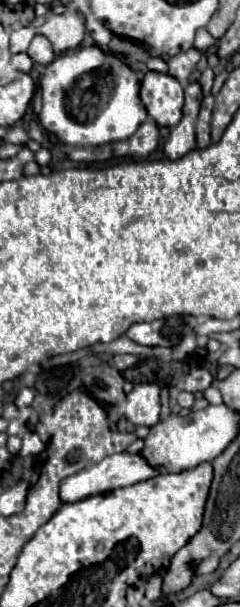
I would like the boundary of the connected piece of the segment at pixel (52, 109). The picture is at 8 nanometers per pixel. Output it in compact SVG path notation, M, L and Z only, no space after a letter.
M82 46L56 56L42 74L40 86L44 100L42 112L38 114L40 124L46 132L52 132L64 146L70 148L102 146L116 140L128 140L148 116L146 108L140 102L138 74L128 64L124 64L118 56L106 54L100 46Z

